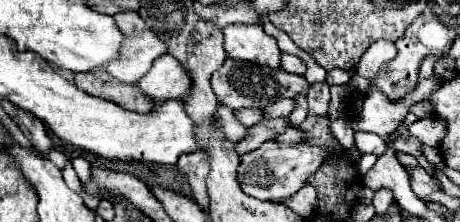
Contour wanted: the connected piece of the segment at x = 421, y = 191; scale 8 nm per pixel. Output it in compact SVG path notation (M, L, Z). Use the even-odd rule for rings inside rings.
M413 166L413 170L409 172L409 182L411 182L411 190L419 198L425 198L433 192L439 192L439 186L433 182L433 178L421 166Z

